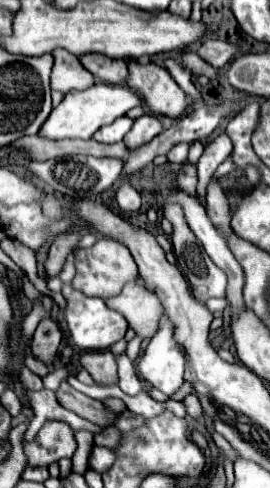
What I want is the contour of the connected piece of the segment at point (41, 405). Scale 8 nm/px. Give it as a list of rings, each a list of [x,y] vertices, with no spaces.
[[[53,390],[27,392],[27,400],[29,400],[29,406],[31,406],[33,412],[35,412],[35,416],[33,416],[33,420],[31,420],[29,428],[27,428],[27,434],[25,434],[27,440],[33,438],[33,436],[39,432],[39,428],[41,428],[47,420],[59,420],[59,422],[65,422],[65,424],[69,424],[73,430],[87,428],[87,430],[91,430],[93,434],[101,430],[99,426],[89,424],[89,422],[83,420],[81,416],[77,416],[77,414],[65,410],[65,408],[57,402]]]

